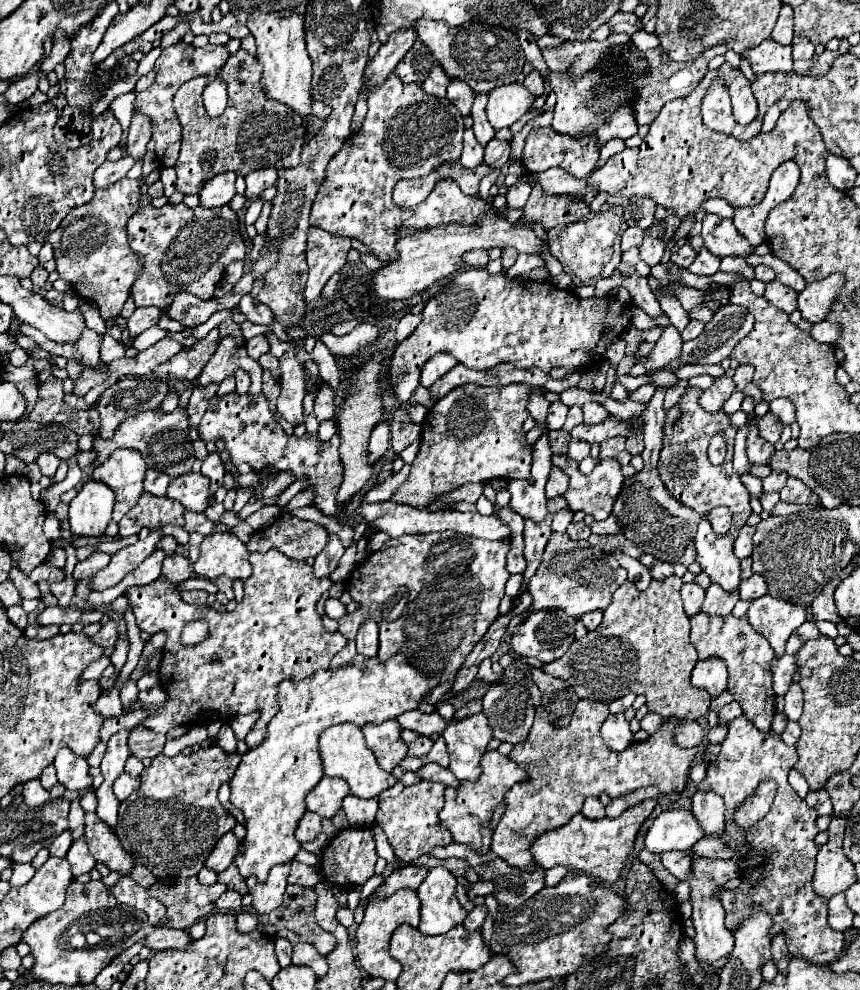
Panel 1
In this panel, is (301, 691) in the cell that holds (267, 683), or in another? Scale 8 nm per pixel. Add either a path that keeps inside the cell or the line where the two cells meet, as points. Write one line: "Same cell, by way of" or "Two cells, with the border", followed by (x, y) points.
Two cells, with the border (264, 739), (269, 721), (279, 712), (279, 702), (276, 698), (279, 683), (285, 679), (296, 682), (302, 681), (318, 670), (330, 670)

